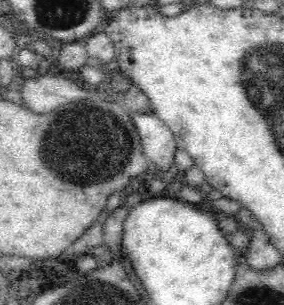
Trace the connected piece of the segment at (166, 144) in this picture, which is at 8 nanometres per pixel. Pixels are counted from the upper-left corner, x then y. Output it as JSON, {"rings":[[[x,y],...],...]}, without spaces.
{"rings":[[[128,110],[128,115],[136,127],[144,156],[152,169],[160,168],[161,172],[168,170],[178,149],[172,131],[150,110]]]}

